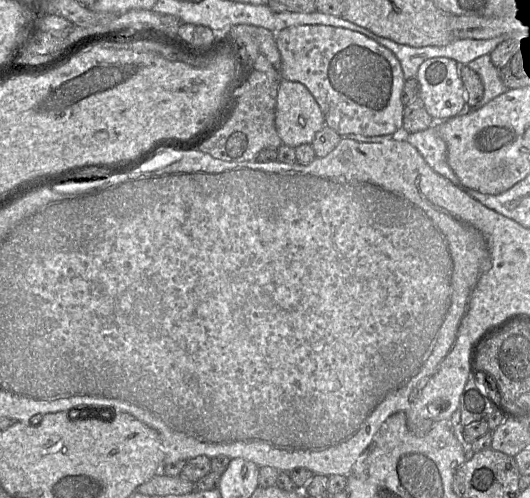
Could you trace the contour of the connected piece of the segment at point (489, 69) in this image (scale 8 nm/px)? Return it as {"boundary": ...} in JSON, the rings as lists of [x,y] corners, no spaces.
{"boundary":[[[486,54],[473,60],[468,66],[480,76],[484,86],[484,95],[476,106],[472,108],[467,108],[466,106],[466,111],[477,110],[494,98],[510,90],[502,82],[499,69],[492,62],[491,54]]]}

